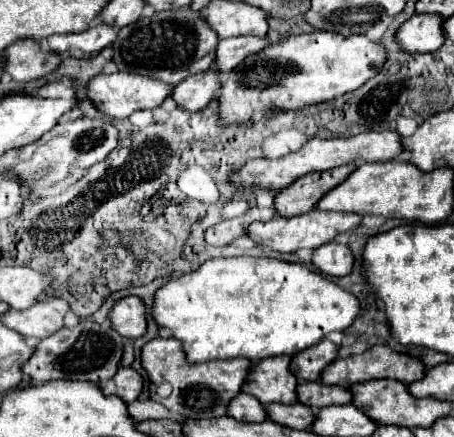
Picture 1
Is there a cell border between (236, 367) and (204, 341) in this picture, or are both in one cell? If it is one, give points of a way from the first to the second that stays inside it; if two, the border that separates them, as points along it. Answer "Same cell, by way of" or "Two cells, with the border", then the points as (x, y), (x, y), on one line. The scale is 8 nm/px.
Two cells, with the border (173, 337), (176, 338), (176, 341), (180, 342), (184, 357), (191, 364), (238, 357), (246, 358), (252, 363)

